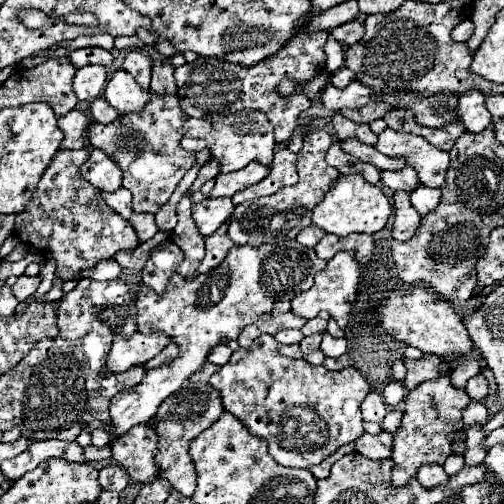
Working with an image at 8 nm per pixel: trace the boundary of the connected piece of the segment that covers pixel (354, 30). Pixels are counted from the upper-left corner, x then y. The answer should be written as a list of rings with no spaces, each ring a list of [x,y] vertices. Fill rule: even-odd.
[[[350,21],[350,23],[342,25],[342,27],[330,29],[328,33],[330,33],[336,41],[340,41],[344,47],[350,47],[350,45],[354,45],[356,41],[362,39],[362,35],[364,35],[364,25],[362,25],[360,21]]]

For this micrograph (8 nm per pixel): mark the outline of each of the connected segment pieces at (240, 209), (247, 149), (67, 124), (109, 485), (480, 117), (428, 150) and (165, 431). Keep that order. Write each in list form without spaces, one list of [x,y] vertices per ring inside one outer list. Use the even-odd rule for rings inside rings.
[[[316,129],[304,135],[304,145],[296,153],[296,169],[298,169],[298,183],[292,187],[282,187],[270,197],[260,197],[248,203],[242,203],[234,209],[228,225],[228,237],[234,245],[266,245],[276,241],[292,241],[304,227],[308,227],[312,209],[324,199],[326,191],[330,189],[332,181],[340,175],[336,167],[330,167],[324,161],[324,155],[332,143],[330,133],[324,129]]]
[[[244,109],[244,111],[236,111],[232,115],[226,115],[220,121],[216,121],[216,125],[208,123],[204,119],[186,119],[184,125],[180,127],[180,135],[182,137],[200,137],[206,143],[210,157],[220,163],[220,173],[244,169],[252,161],[262,163],[266,167],[272,163],[272,155],[274,155],[272,125],[264,113],[254,111],[254,109]]]
[[[72,109],[58,119],[60,129],[64,131],[64,141],[60,149],[82,149],[88,133],[88,117],[82,109]]]
[[[108,465],[100,469],[98,483],[106,491],[122,491],[130,483],[130,479],[128,479],[128,473],[120,465]]]
[[[472,89],[468,93],[462,93],[458,99],[458,113],[460,119],[466,127],[466,131],[470,133],[480,133],[482,129],[486,129],[490,125],[490,113],[486,109],[486,97],[484,93]]]
[[[384,129],[378,135],[376,149],[388,157],[402,157],[406,159],[418,173],[422,185],[428,187],[442,187],[444,175],[448,169],[448,153],[432,147],[418,135],[400,133],[392,129]]]
[[[186,383],[180,391],[172,393],[158,409],[158,425],[156,433],[160,439],[156,461],[160,465],[161,477],[166,477],[178,493],[184,497],[190,497],[196,489],[196,471],[194,463],[188,455],[188,445],[192,439],[196,439],[204,429],[208,429],[213,423],[220,419],[224,413],[224,403],[220,401],[220,391],[212,389],[208,383]]]

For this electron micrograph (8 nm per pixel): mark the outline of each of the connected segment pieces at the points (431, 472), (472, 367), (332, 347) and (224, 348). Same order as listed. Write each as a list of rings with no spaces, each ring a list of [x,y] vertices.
[[[424,465],[424,467],[418,471],[416,479],[418,479],[418,483],[420,483],[422,487],[432,489],[432,487],[438,487],[438,485],[442,485],[444,481],[448,481],[448,475],[446,475],[446,471],[444,471],[440,465]]]
[[[466,357],[466,359],[458,361],[458,363],[452,367],[452,371],[450,371],[450,381],[452,381],[454,387],[460,387],[460,389],[462,389],[462,387],[466,385],[466,381],[468,381],[470,377],[478,375],[480,371],[482,371],[480,361],[474,359],[474,357]]]
[[[324,333],[320,349],[322,349],[328,357],[340,357],[340,355],[346,351],[346,339],[344,339],[344,337],[342,337],[342,339],[336,339],[336,337],[332,337],[330,333]]]
[[[218,345],[216,349],[212,349],[212,353],[208,355],[208,361],[210,363],[216,363],[216,365],[224,365],[232,355],[232,349],[228,345]]]

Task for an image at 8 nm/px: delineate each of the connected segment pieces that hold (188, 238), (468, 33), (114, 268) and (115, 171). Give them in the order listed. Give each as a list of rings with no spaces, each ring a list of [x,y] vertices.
[[[188,193],[178,203],[178,225],[172,231],[172,241],[184,251],[184,263],[178,267],[178,273],[182,277],[192,275],[202,259],[204,259],[204,235],[196,229],[196,223],[192,221],[192,201]]]
[[[464,19],[460,25],[456,25],[456,29],[452,29],[452,39],[454,41],[468,41],[474,33],[474,25],[470,19]]]
[[[116,259],[100,261],[92,269],[92,279],[118,279],[122,275],[122,265]]]
[[[92,149],[90,159],[84,163],[80,173],[98,191],[114,193],[122,187],[122,169],[118,167],[118,163],[114,163],[112,157],[104,155],[104,151],[100,149]]]

